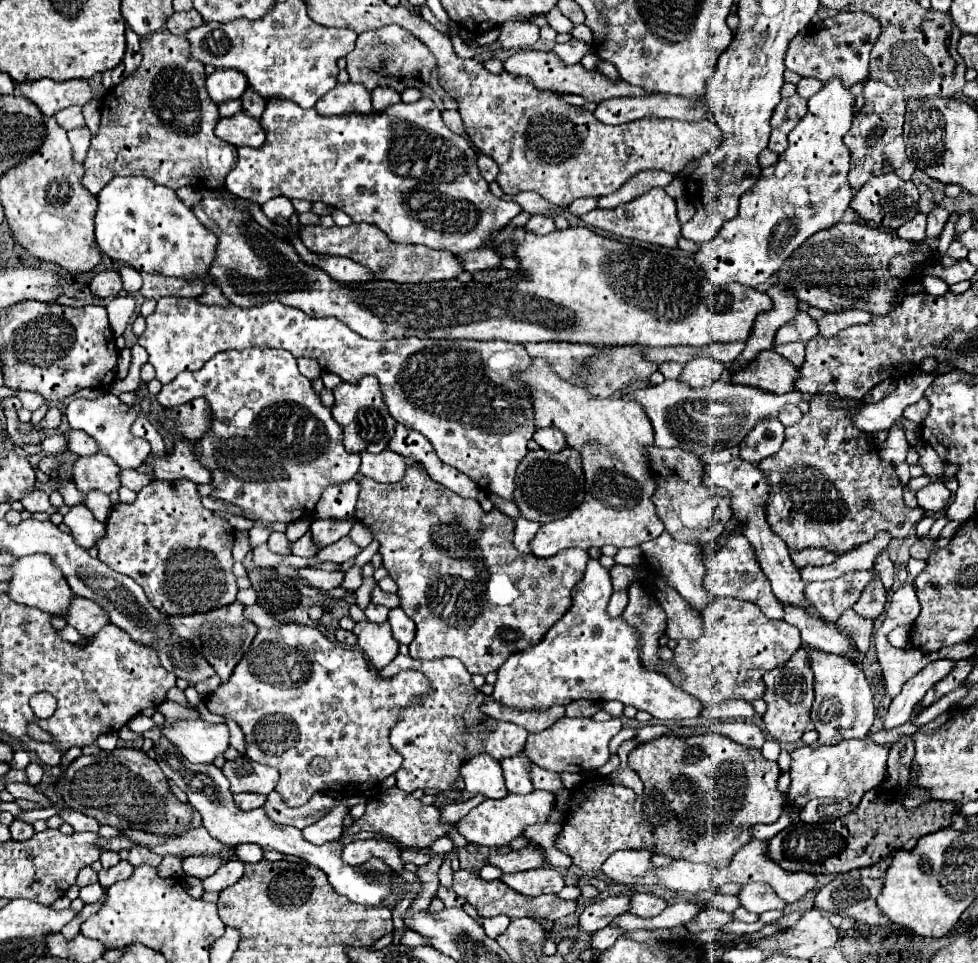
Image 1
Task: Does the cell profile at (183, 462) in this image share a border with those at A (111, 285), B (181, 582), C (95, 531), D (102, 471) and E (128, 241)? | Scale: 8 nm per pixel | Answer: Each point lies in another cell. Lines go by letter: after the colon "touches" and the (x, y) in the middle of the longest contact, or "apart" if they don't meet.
A: apart
B: touches (175, 480)
C: apart
D: apart
E: apart

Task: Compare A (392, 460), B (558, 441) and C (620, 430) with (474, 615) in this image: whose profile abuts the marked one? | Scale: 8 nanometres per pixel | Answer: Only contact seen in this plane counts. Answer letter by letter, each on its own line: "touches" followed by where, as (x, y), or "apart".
A: touches (386, 482)
B: apart
C: touches (558, 551)

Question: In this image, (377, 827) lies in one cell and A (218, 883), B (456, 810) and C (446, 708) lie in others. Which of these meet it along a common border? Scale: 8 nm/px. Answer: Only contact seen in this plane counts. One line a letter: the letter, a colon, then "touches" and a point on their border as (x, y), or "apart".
A: apart
B: touches (442, 821)
C: touches (403, 790)

